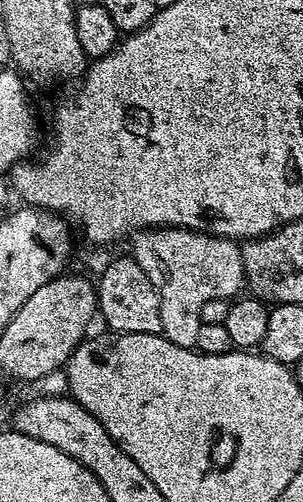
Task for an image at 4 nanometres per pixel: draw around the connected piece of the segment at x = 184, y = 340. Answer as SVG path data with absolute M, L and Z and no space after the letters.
M145 228L134 233L131 242L130 255L137 266L145 270L145 278L153 282L159 295L161 335L182 348L195 348L197 330L203 325L201 306L205 306L205 302L213 302L213 298L230 301L244 291L242 247L236 241L224 240L222 236L208 236L206 232L194 232L188 228Z

